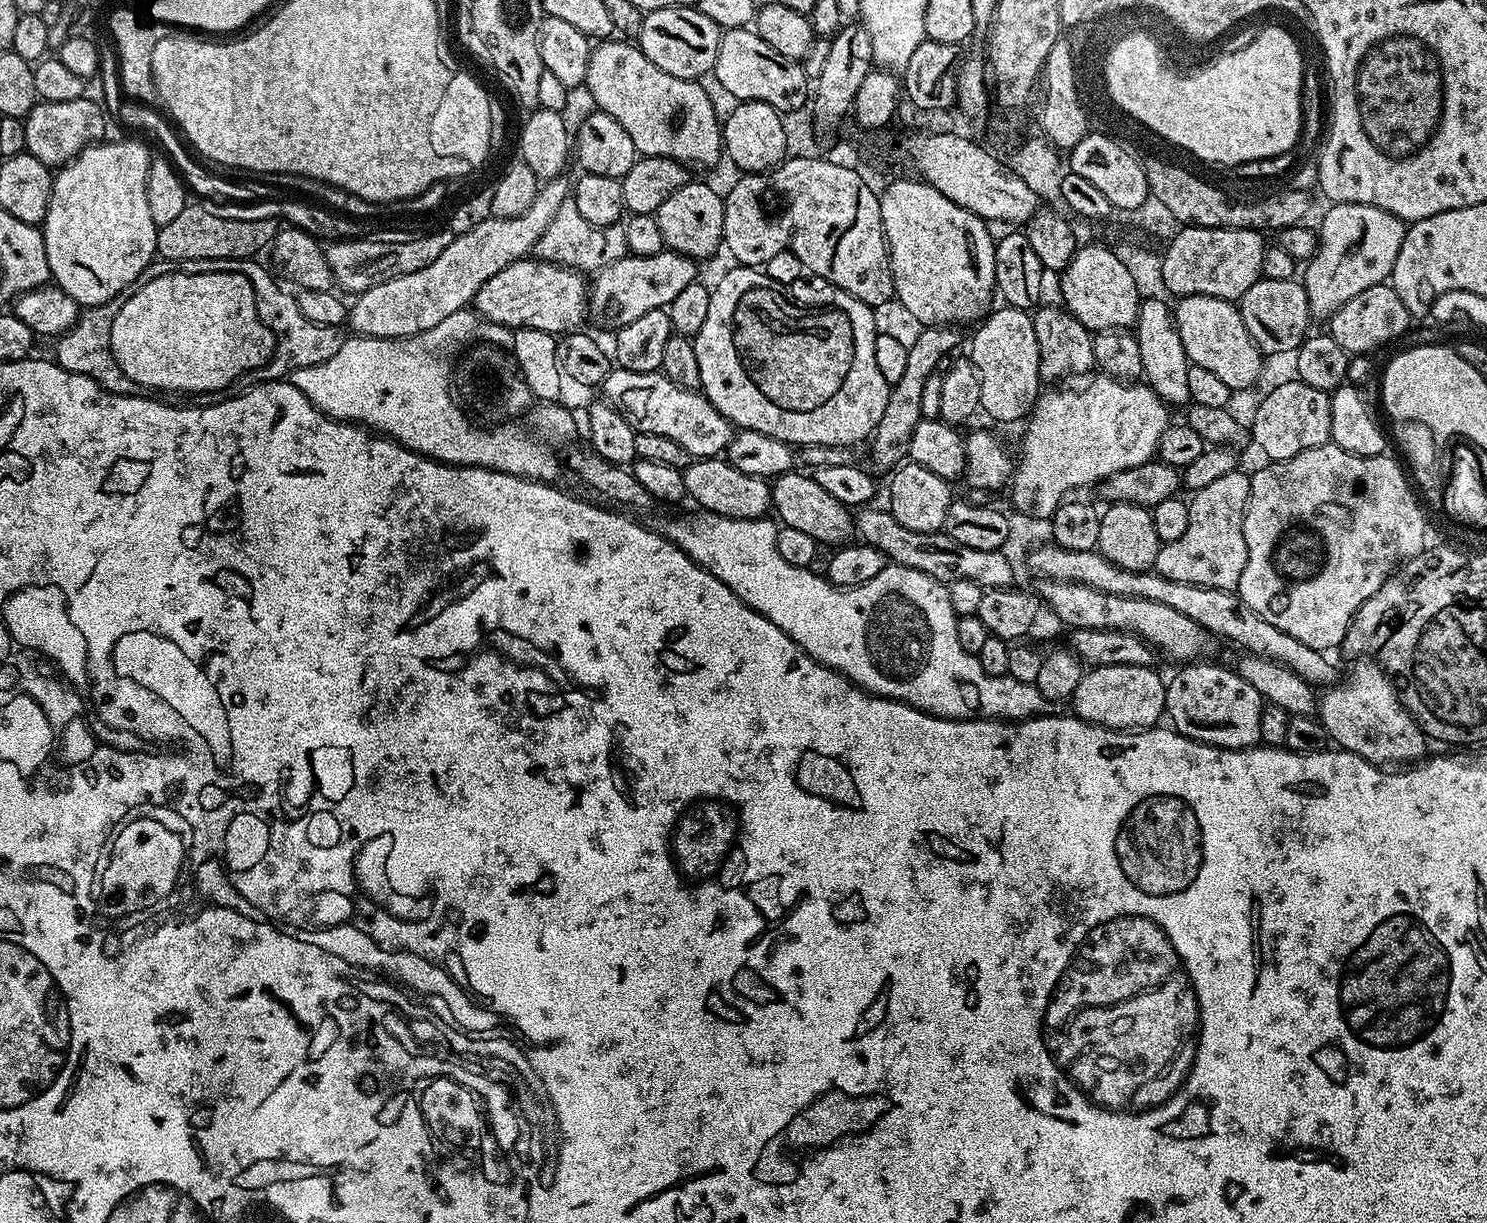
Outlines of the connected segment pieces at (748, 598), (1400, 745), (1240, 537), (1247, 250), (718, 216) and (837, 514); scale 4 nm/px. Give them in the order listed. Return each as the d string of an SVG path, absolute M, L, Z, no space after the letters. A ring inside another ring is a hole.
M699 515L680 516L677 520L666 521L664 528L662 527L662 535L672 544L677 544L695 564L701 564L708 572L714 574L714 578L718 578L723 584L730 586L730 590L734 590L734 594L738 594L738 598L742 598L742 602L746 602L746 606L750 606L758 614L770 618L770 622L774 622L774 626L778 626L778 630L785 632L807 656L814 658L818 663L824 664L828 668L832 668L835 672L842 673L846 679L851 680L860 688L866 689L867 692L873 692L876 696L884 696L888 700L900 700L904 704L921 708L923 712L929 712L931 716L944 716L948 720L1007 720L1015 722L1017 720L1030 720L1033 716L1061 715L1061 705L1048 700L1046 694L1042 694L1042 690L1038 690L1035 684L1018 682L1018 678L1009 675L991 676L986 674L986 670L982 670L979 655L975 652L967 652L962 648L962 642L958 642L958 626L956 625L958 611L956 612L955 606L952 605L952 596L948 593L949 585L945 581L930 578L930 574L922 574L922 570L889 563L888 567L882 570L882 574L870 578L870 582L866 582L862 586L835 588L824 576L812 573L809 567L792 566L790 562L786 562L786 558L782 558L782 554L778 554L776 549L778 524L775 519L743 520L729 516Z
M1368 658L1353 664L1356 665L1349 670L1345 680L1343 677L1325 691L1328 692L1325 696L1323 693L1319 697L1318 721L1327 732L1327 739L1337 749L1358 754L1363 760L1369 760L1377 766L1392 766L1395 765L1392 764L1395 760L1423 761L1429 755L1430 741L1420 729L1420 723L1411 716L1404 701L1401 700L1393 677L1379 663Z
M1237 470L1222 474L1198 490L1188 506L1190 523L1182 538L1160 545L1154 571L1174 582L1190 582L1203 588L1217 588L1227 592L1239 589L1242 570L1246 570L1246 538L1244 537L1244 511L1250 494L1250 476Z
M1184 226L1160 256L1165 290L1173 297L1213 296L1239 302L1262 276L1265 237L1252 228L1198 228Z
M683 184L655 212L658 227L662 229L665 249L680 252L683 256L701 258L721 251L724 239L724 196L708 184Z
M799 471L781 472L771 481L772 508L777 512L775 515L779 523L785 528L802 530L810 534L810 538L814 538L819 544L843 546L849 543L854 536L854 516L848 505L838 502L838 498L822 490L815 475Z

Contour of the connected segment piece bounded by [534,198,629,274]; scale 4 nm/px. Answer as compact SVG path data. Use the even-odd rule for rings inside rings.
M570 198L562 202L562 206L558 206L558 214L554 214L554 222L546 226L545 233L542 234L542 238L538 238L534 249L535 259L574 268L581 274L601 272L606 266L618 262L626 255L629 255L629 251L623 223L617 222L601 228L594 226L586 222L586 218L582 218L578 206Z

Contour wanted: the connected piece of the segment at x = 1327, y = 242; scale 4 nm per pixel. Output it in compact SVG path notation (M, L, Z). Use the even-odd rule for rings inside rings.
M1333 203L1318 229L1316 253L1302 268L1306 302L1313 317L1327 321L1339 308L1346 306L1354 294L1385 283L1392 275L1405 231L1405 221L1378 206Z

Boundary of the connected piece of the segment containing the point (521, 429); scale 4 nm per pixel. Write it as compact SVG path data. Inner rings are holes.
M462 310L455 312L450 314L450 318L442 318L442 322L438 322L438 326L430 330L398 340L353 335L345 339L334 358L326 358L326 362L318 366L302 366L300 384L296 388L302 390L302 394L306 394L306 398L325 416L349 424L361 424L373 433L395 440L403 448L409 448L420 456L438 460L442 464L458 464L461 468L493 468L495 472L509 472L511 476L523 476L529 480L555 481L555 476L560 472L556 465L556 456L550 445L540 441L540 436L554 444L560 444L575 434L576 420L566 409L556 408L560 406L541 407L544 409L536 416L536 429L520 424L524 422L505 422L495 426L480 426L484 428L471 428L463 410L452 405L454 368L453 365L452 368L448 365L448 352L454 351L459 344L496 344L498 340L493 333L496 332L493 325L482 324L479 315L466 315L468 314Z

